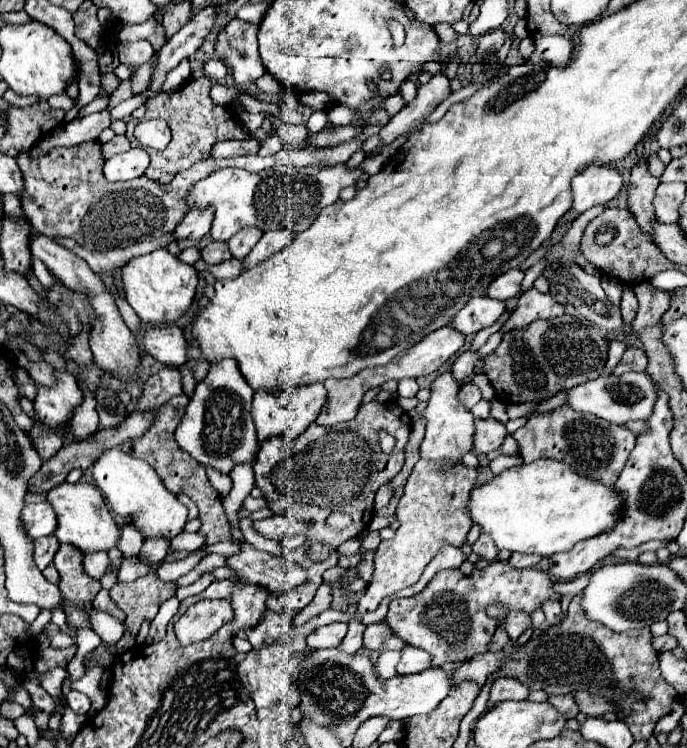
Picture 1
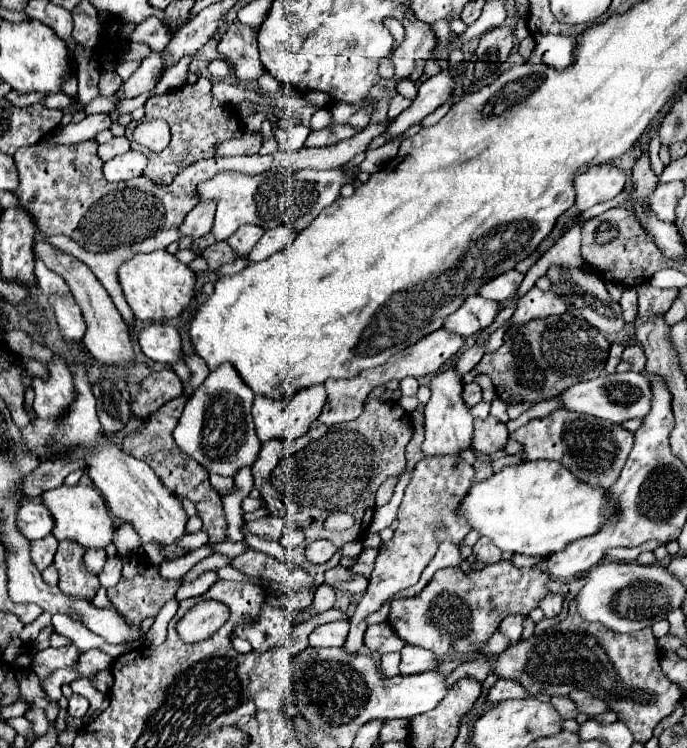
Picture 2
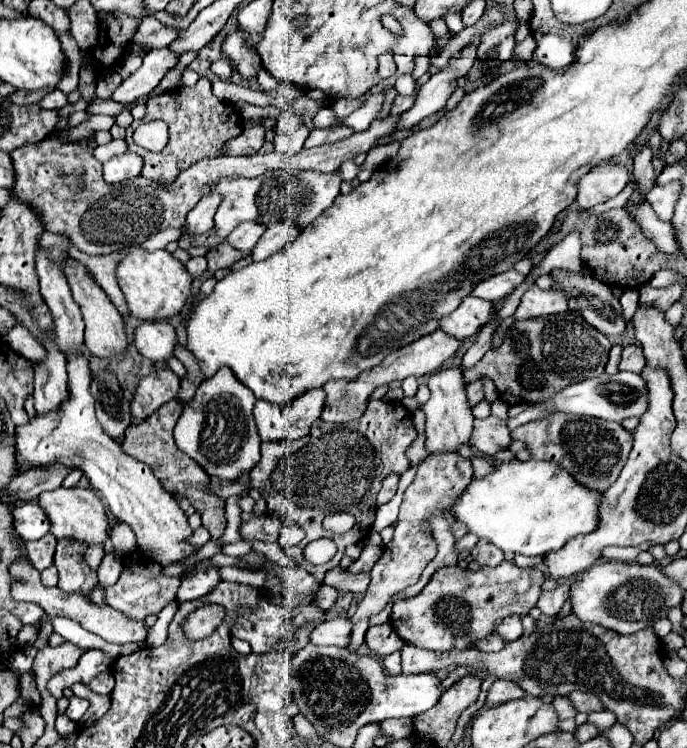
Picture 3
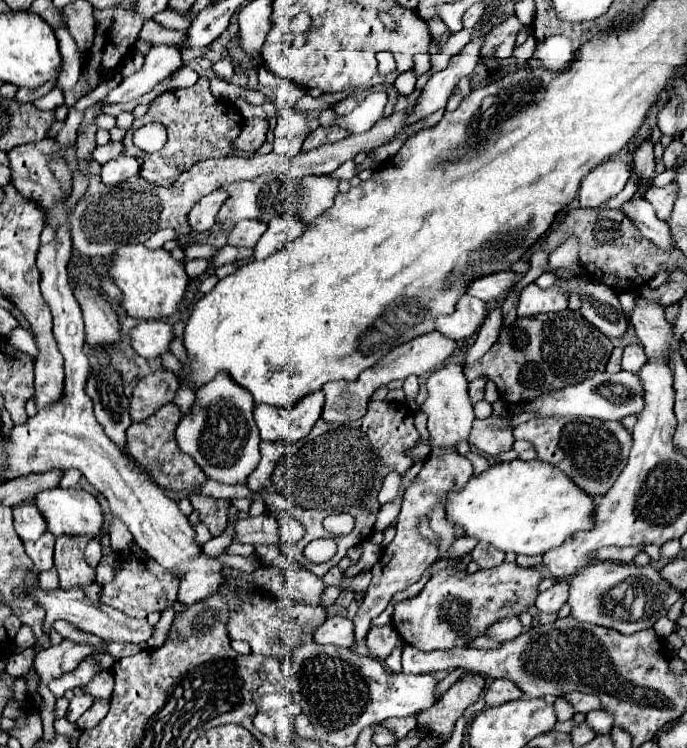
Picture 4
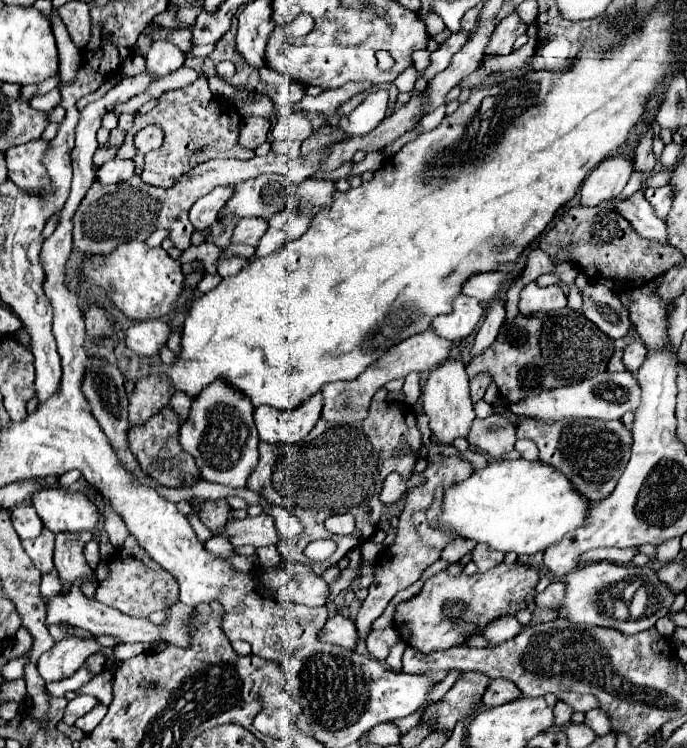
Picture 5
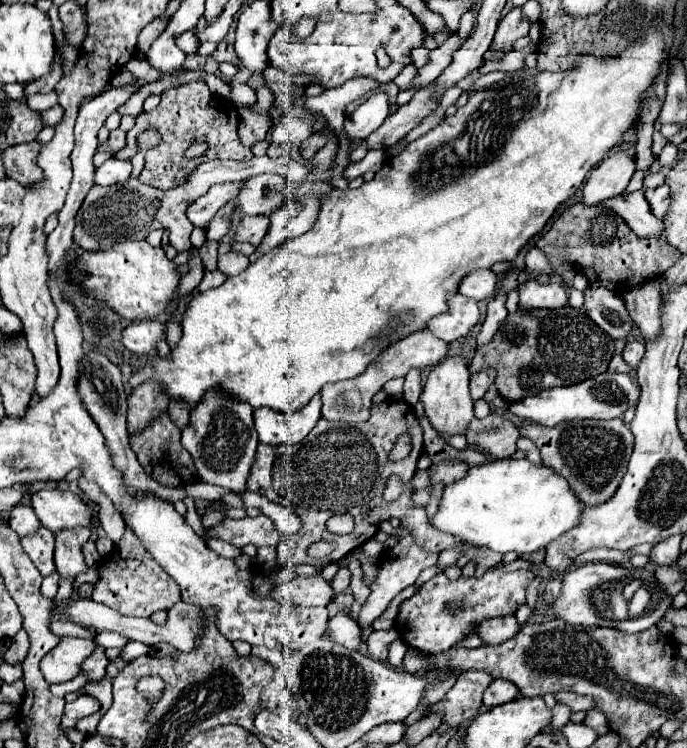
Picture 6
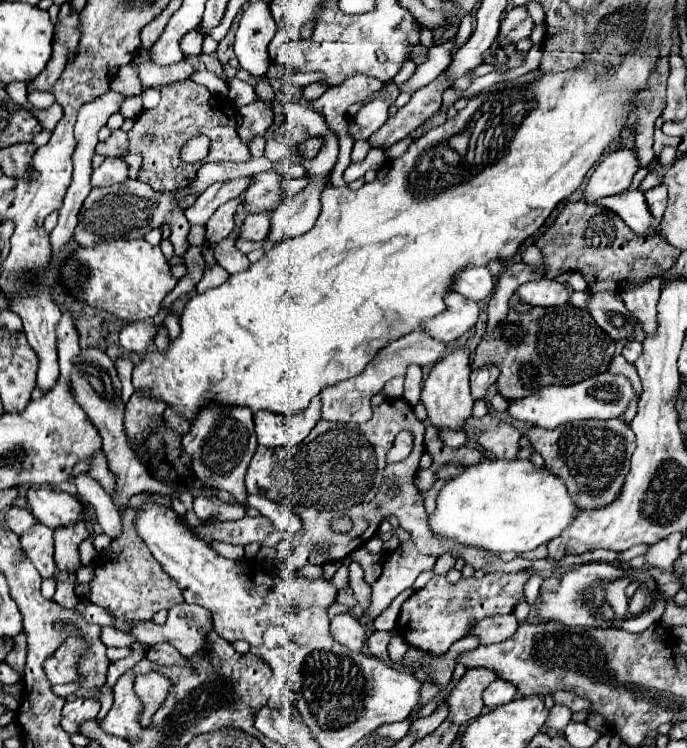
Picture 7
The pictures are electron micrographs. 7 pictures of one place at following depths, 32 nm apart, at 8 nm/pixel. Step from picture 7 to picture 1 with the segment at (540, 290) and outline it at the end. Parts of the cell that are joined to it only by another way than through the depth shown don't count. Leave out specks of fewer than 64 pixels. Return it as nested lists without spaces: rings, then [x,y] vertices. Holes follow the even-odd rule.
[[[536,288],[526,290],[520,298],[518,298],[518,306],[512,312],[512,316],[504,322],[502,326],[502,334],[520,326],[528,326],[534,320],[544,320],[544,318],[556,318],[562,316],[564,308],[550,296],[550,294],[542,294]]]

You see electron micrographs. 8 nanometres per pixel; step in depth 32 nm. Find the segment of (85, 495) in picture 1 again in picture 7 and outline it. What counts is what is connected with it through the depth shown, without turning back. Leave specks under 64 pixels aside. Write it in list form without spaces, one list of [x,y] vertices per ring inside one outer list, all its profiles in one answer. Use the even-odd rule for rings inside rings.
[[[52,486],[30,488],[26,498],[28,498],[28,508],[36,516],[36,520],[52,530],[78,524],[86,516],[82,502],[70,492],[64,492],[60,488]]]

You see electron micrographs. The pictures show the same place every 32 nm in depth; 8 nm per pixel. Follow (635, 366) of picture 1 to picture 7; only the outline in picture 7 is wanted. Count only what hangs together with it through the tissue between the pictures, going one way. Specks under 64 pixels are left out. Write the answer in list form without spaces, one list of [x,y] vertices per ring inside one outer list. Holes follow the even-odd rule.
[[[628,340],[624,350],[622,350],[622,356],[630,362],[630,364],[636,364],[636,360],[642,356],[642,344],[636,342],[636,340]]]

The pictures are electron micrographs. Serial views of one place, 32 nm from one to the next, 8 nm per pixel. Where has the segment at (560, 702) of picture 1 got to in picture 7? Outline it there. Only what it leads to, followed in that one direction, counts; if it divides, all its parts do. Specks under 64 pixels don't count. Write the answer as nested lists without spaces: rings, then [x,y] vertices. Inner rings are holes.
[[[556,704],[556,706],[550,710],[550,718],[548,718],[546,726],[562,732],[564,726],[570,722],[570,714],[572,714],[570,708],[566,708],[566,706],[562,706],[562,704]]]

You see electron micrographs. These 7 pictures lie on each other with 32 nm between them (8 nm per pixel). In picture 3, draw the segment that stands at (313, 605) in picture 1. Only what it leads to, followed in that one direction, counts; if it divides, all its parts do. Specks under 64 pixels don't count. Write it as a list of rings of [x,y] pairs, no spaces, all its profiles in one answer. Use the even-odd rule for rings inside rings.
[[[322,584],[317,594],[315,605],[323,611],[328,611],[335,604],[338,596],[335,588],[325,584]]]

